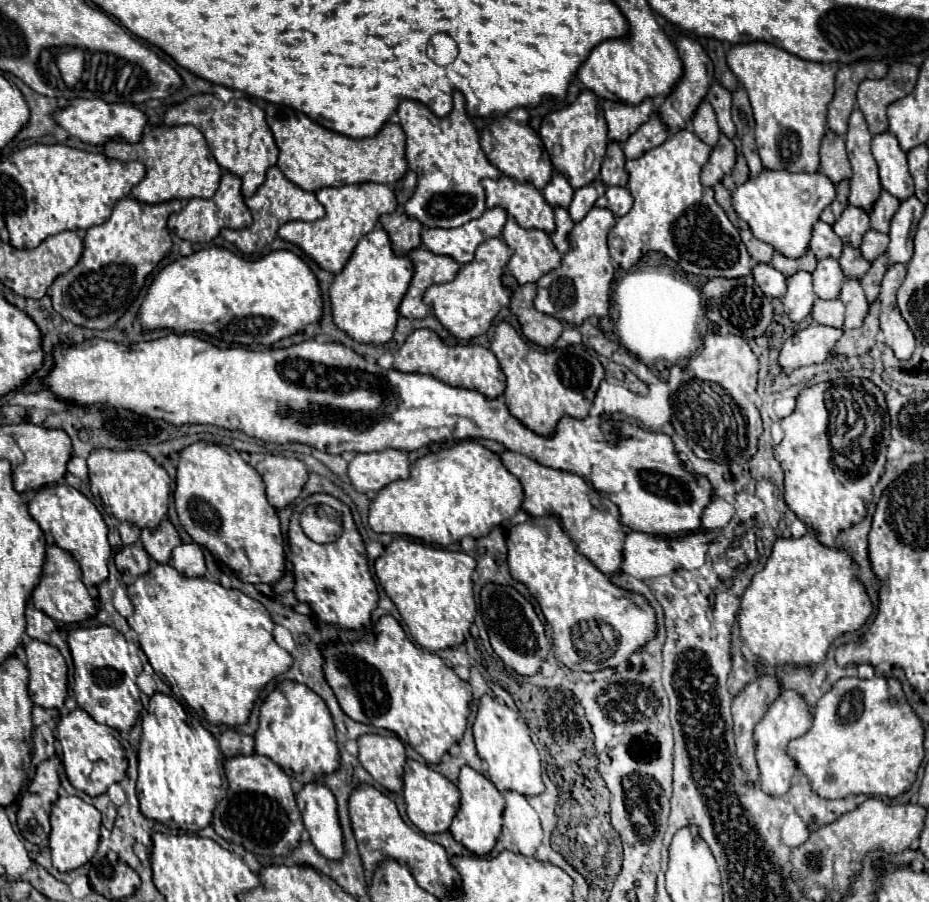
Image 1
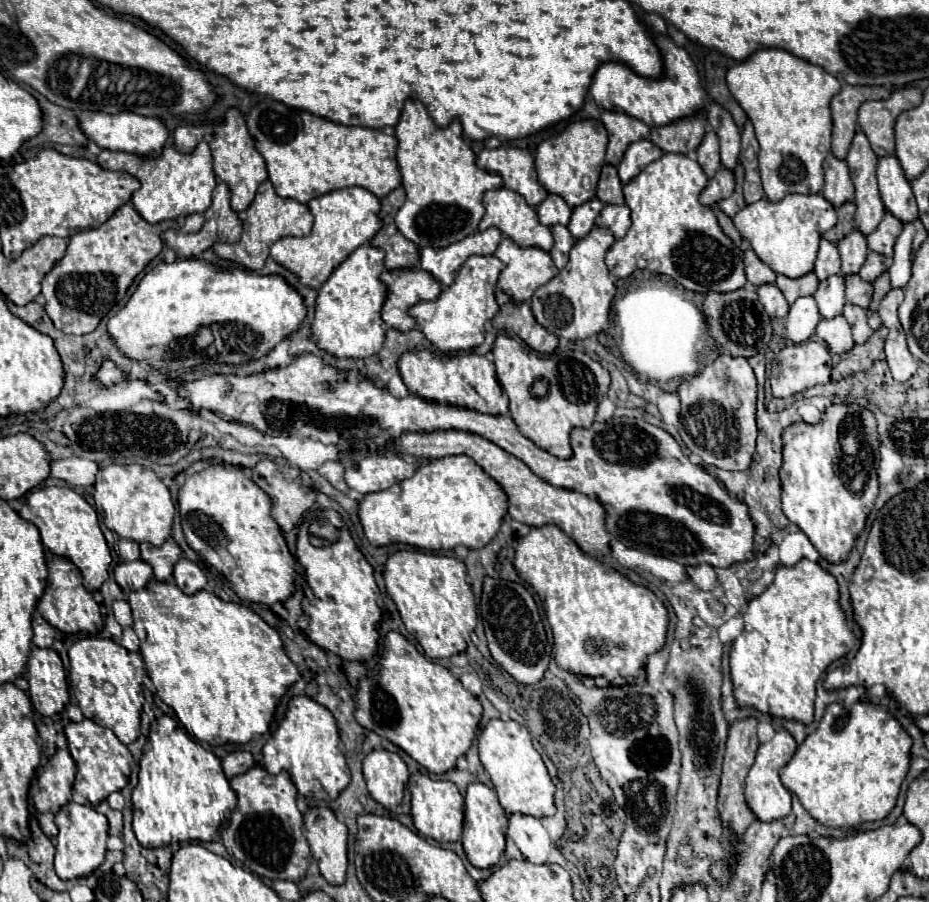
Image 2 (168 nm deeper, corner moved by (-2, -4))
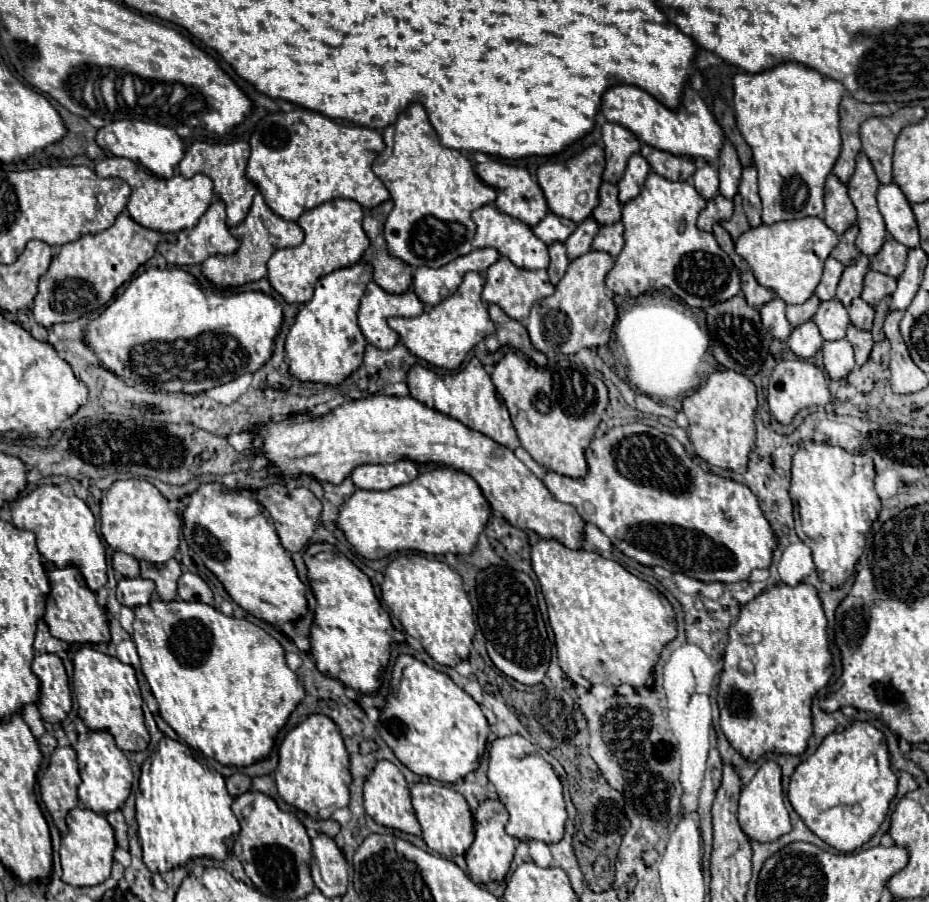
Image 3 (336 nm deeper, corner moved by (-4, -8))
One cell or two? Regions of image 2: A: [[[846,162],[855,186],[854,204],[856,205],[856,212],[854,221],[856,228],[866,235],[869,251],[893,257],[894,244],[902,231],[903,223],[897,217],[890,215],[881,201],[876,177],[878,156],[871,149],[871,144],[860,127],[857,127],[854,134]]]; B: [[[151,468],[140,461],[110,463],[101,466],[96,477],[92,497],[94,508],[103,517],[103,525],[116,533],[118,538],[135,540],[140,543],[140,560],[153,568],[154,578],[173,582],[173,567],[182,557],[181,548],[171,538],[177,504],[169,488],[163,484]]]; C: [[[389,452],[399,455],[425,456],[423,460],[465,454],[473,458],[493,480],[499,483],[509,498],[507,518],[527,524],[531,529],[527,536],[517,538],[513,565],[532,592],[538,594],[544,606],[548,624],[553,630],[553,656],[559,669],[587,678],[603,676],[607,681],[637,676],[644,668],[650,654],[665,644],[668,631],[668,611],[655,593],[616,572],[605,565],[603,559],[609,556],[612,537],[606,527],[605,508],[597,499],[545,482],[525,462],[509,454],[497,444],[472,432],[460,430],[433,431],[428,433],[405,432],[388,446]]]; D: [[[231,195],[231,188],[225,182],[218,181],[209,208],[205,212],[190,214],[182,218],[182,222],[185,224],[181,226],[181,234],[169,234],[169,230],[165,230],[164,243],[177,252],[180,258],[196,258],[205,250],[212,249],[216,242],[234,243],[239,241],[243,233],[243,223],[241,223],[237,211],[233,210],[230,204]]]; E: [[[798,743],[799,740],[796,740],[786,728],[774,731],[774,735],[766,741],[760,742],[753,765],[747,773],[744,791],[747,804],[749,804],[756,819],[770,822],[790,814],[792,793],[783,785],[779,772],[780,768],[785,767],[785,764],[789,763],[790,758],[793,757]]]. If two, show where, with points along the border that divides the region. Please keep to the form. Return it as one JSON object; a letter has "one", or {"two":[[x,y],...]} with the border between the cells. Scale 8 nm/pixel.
{"A":{"two":[[886,211],[876,228],[866,235]]},"B":{"two":[[170,537],[159,545],[147,542],[140,543]]},"C":{"two":[[531,527],[552,523],[564,531],[584,553],[602,560]]},"D":"one","E":"one"}

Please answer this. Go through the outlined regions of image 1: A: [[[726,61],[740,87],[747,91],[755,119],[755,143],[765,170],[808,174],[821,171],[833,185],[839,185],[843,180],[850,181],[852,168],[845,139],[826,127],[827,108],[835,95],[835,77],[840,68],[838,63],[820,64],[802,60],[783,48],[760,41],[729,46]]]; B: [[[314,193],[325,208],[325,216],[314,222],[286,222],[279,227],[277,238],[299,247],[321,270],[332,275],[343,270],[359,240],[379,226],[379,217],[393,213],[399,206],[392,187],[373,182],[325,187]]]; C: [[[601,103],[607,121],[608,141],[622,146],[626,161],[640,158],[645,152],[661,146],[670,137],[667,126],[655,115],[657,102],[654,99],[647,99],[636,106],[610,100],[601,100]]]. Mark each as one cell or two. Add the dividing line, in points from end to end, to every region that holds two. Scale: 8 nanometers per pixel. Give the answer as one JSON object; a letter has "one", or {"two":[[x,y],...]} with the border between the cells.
{"A":{"two":[[828,131],[820,141],[820,170]]},"B":"one","C":{"two":[[654,114],[637,129],[622,146]]}}

